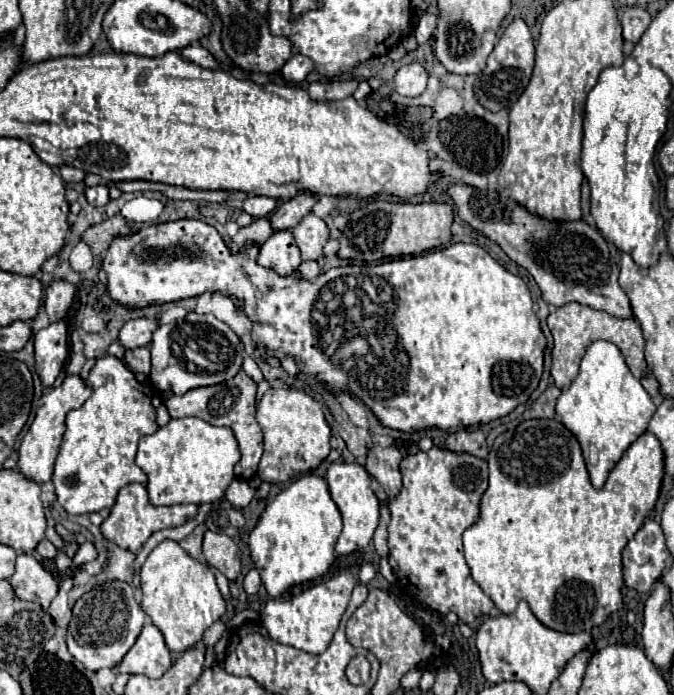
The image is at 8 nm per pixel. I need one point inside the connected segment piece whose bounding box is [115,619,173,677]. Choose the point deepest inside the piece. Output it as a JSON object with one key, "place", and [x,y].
{"place":[150,656]}

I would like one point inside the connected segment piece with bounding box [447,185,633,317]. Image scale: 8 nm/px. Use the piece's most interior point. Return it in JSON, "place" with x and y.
{"place":[577,266]}

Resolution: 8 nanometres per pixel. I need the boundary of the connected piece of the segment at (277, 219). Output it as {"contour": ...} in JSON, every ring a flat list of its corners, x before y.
{"contour":[[297,195,289,201,283,201,275,213,269,215,271,227,273,231,285,231,285,229,293,229,313,207,313,203,317,201,315,195]]}

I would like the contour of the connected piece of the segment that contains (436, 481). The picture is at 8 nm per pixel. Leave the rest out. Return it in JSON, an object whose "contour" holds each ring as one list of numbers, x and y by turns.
{"contour":[[431,447,425,453,419,451,417,455,405,457,399,469,403,487,393,499,385,495,375,479,371,481,371,489,391,513,387,543,389,565,395,571,397,583,405,593,441,615,455,613,465,623,491,615,495,603,473,581,463,557,461,541,463,531,477,523,479,517,479,503,487,491,487,461,469,453]]}

